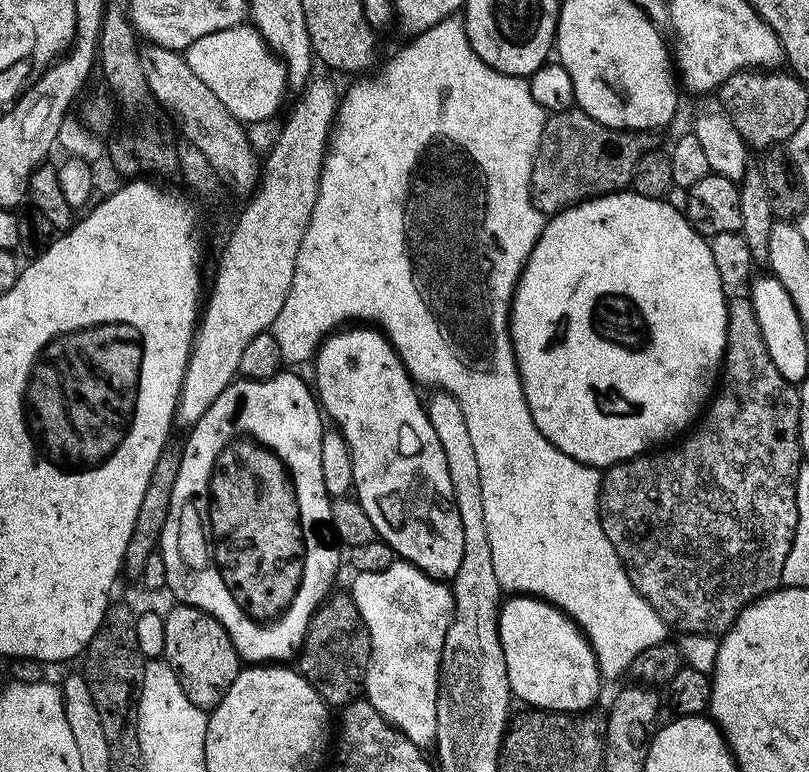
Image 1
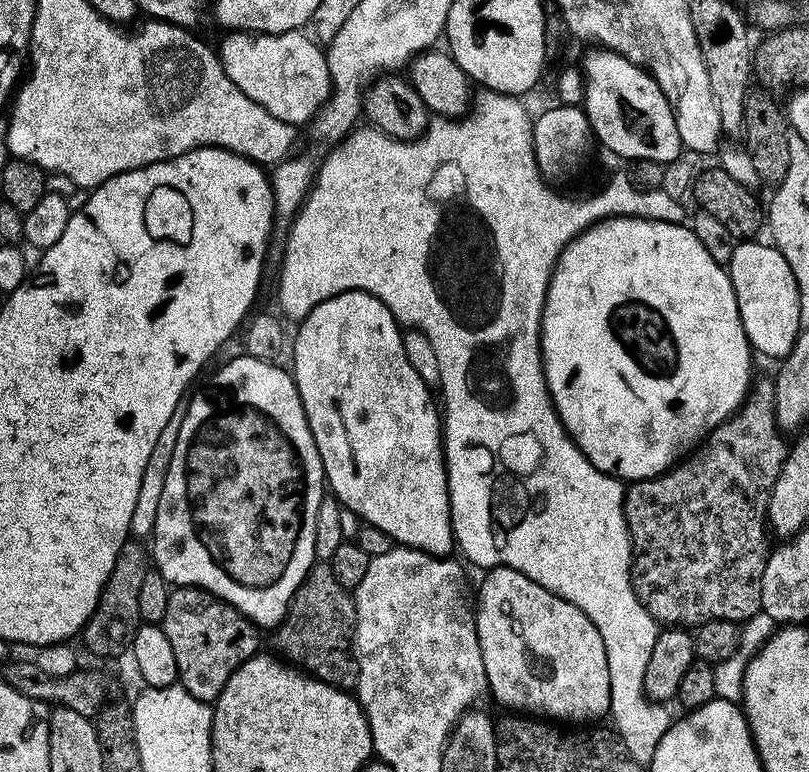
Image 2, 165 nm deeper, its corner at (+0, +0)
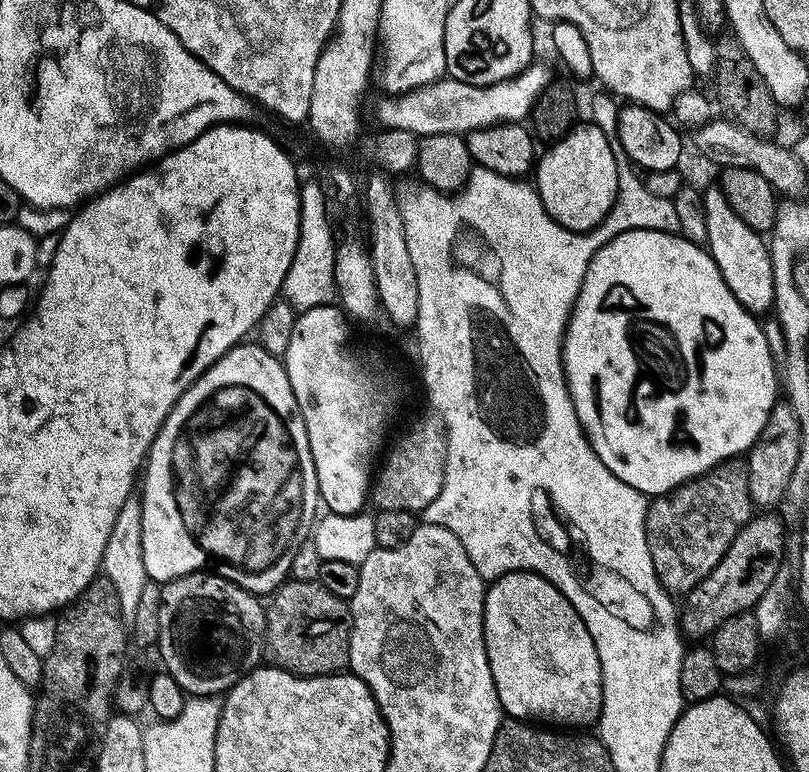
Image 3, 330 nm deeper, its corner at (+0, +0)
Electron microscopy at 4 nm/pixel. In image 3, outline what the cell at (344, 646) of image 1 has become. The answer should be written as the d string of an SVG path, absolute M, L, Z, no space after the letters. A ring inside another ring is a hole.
M288 580L265 607L265 661L296 676L334 676L348 668L352 610L347 599L332 594L318 580Z

